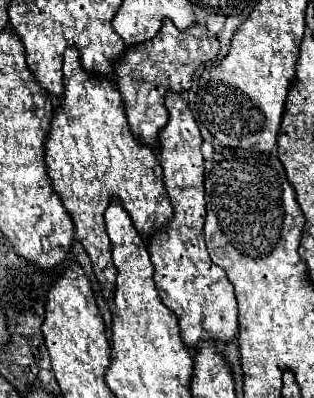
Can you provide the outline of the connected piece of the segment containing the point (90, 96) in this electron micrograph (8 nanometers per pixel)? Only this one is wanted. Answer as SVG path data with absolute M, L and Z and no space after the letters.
M69 47L63 59L63 103L53 111L51 127L45 141L45 165L53 189L63 199L71 215L77 239L91 257L93 271L99 279L105 299L114 294L117 269L111 261L111 243L105 231L105 207L113 197L121 201L131 215L135 229L147 237L167 227L173 209L163 185L163 169L155 151L131 135L125 103L109 77L87 75L79 63L79 51Z

